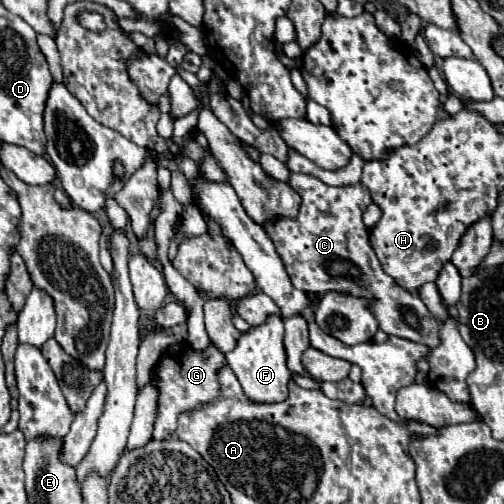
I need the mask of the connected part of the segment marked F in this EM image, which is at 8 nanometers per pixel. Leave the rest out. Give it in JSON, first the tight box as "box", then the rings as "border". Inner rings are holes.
{"box":[226,316,292,404],"border":[[[270,316],[266,324],[244,332],[236,348],[226,352],[228,366],[242,384],[244,394],[256,404],[274,404],[274,402],[284,402],[288,398],[288,380],[292,374],[286,368],[286,352],[282,336],[284,336],[282,318]]]}

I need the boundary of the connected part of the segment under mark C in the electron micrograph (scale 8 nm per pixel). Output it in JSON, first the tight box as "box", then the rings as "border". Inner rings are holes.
{"box":[264,174,442,348],"border":[[[290,174],[288,184],[302,196],[300,214],[296,218],[282,216],[282,218],[274,218],[274,220],[266,220],[264,230],[270,236],[270,240],[274,242],[276,252],[282,258],[284,268],[292,280],[292,286],[302,292],[314,292],[318,296],[322,296],[330,290],[354,292],[354,296],[370,296],[370,298],[378,300],[378,304],[374,304],[374,314],[378,316],[380,330],[384,330],[388,336],[398,336],[398,338],[406,338],[406,340],[412,340],[418,344],[426,344],[428,348],[436,348],[440,344],[440,326],[442,324],[430,314],[426,304],[416,294],[410,294],[410,292],[398,288],[394,284],[394,280],[390,280],[390,276],[386,276],[382,272],[382,266],[380,266],[374,250],[368,244],[370,230],[362,224],[362,212],[372,202],[370,190],[364,184],[340,186],[340,188],[328,186],[322,180],[318,180],[314,176],[306,176],[306,174]]]}

